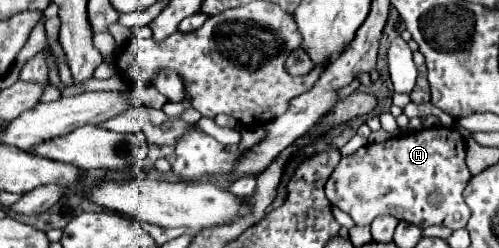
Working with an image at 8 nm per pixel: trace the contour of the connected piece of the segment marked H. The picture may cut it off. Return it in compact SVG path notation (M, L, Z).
M438 125L422 131L404 133L384 143L368 143L356 153L342 157L342 161L326 183L326 197L332 205L348 213L356 225L370 225L378 215L392 215L400 221L404 219L418 227L446 225L450 229L462 229L470 219L470 209L462 197L462 191L468 185L470 177L472 175L466 167L464 137L456 129Z

